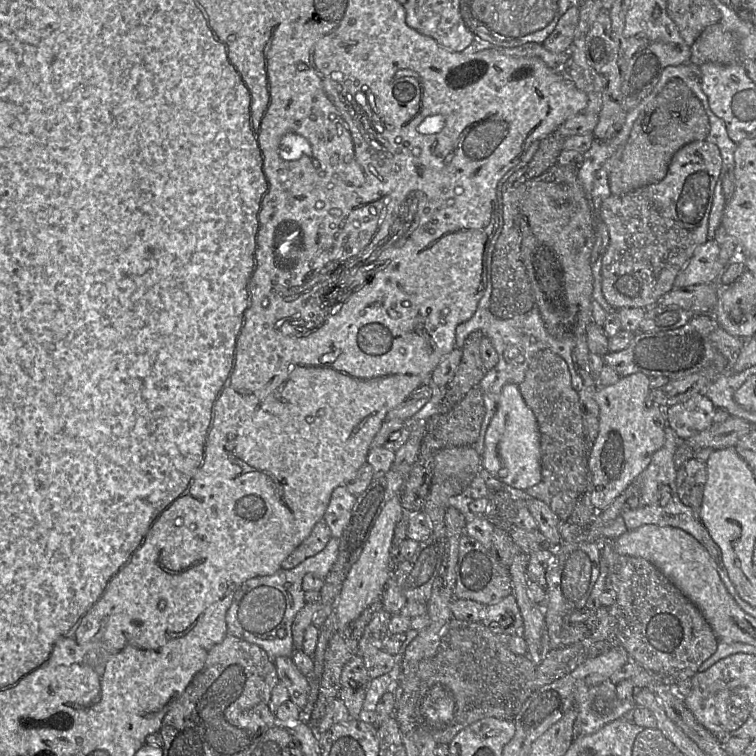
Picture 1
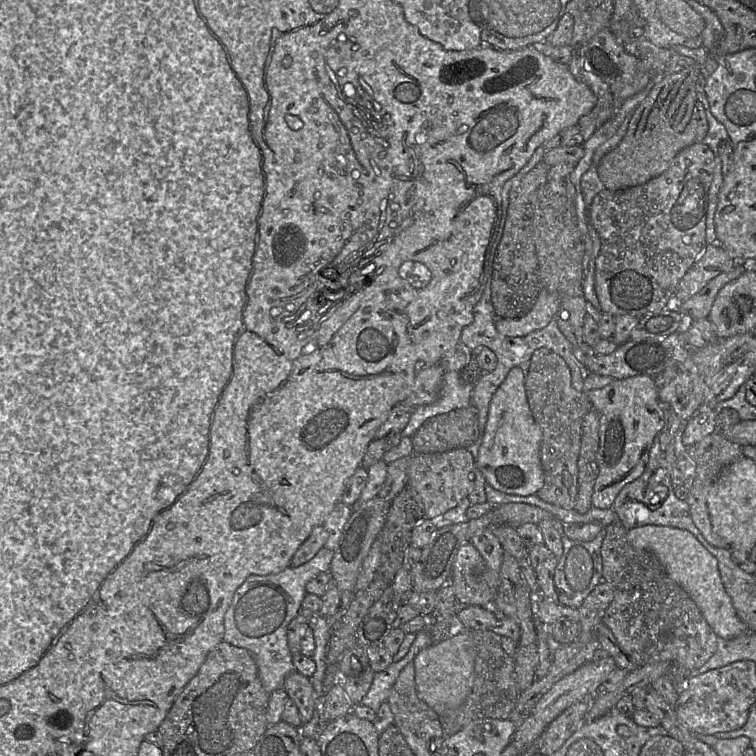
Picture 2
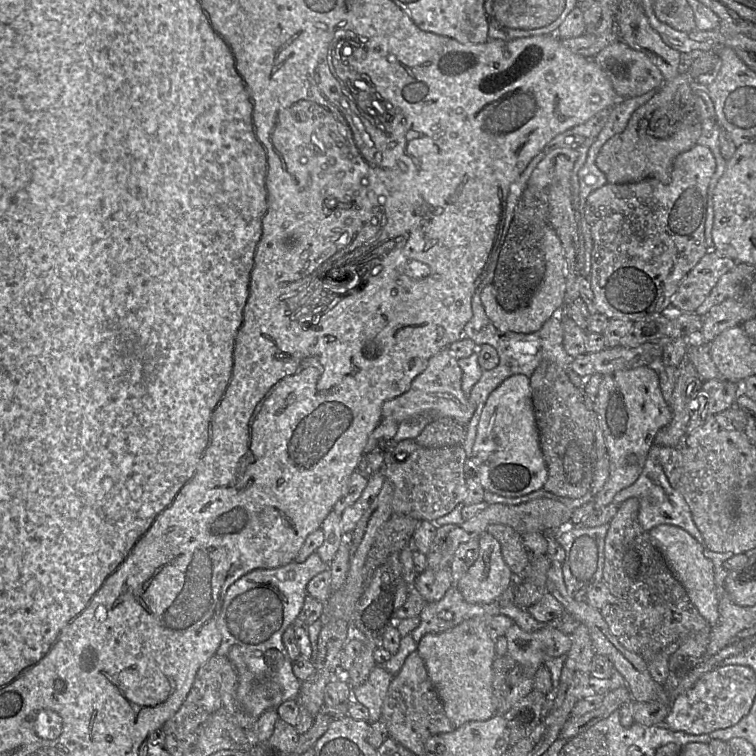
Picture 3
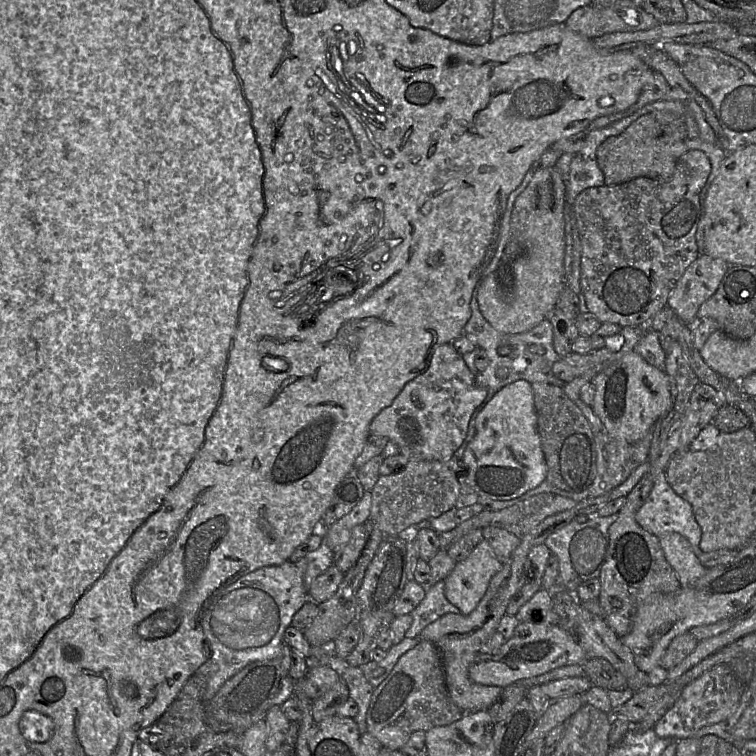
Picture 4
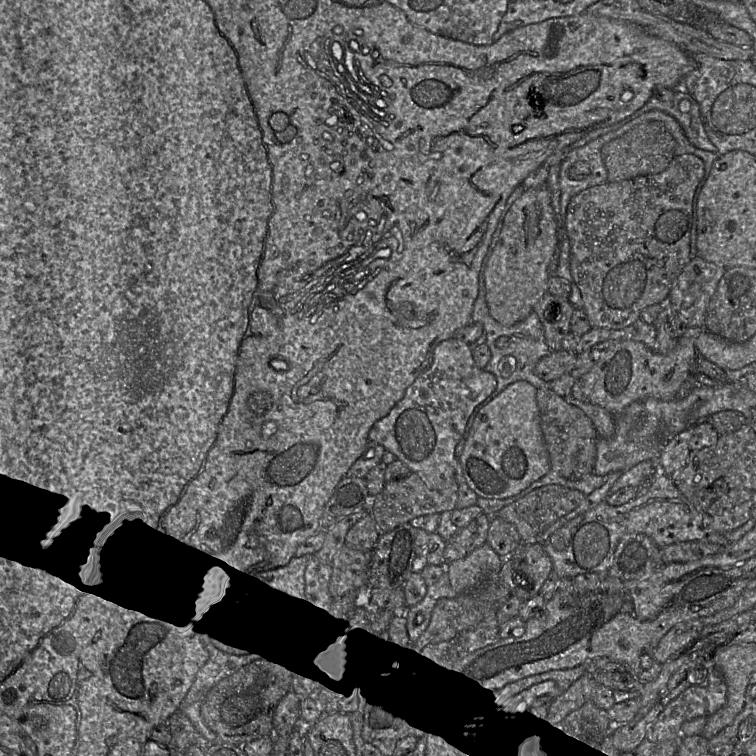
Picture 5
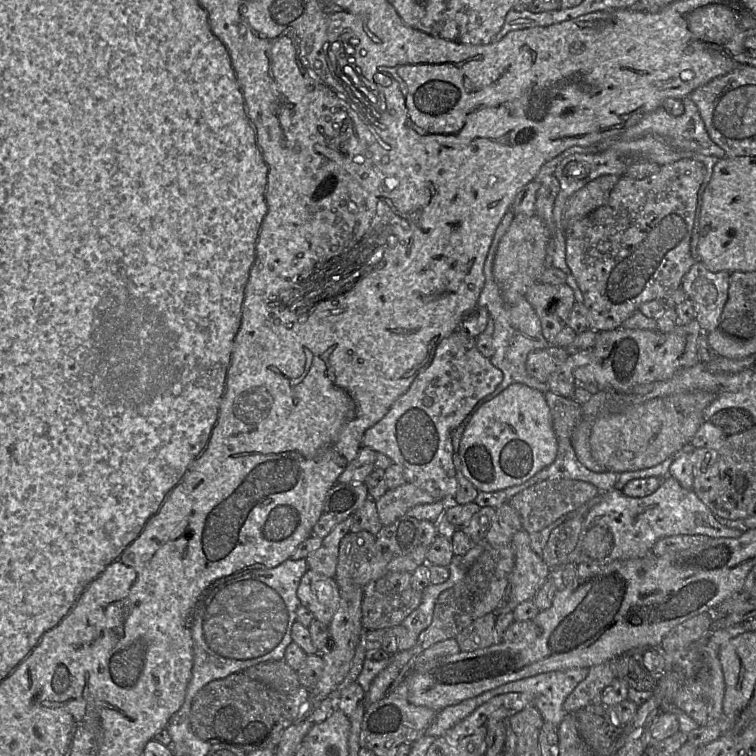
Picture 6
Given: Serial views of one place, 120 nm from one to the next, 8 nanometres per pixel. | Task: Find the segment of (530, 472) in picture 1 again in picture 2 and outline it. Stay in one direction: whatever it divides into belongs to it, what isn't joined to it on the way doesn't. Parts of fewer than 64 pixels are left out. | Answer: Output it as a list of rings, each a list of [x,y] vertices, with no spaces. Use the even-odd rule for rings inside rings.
[[[513,367],[490,401],[482,443],[475,457],[476,467],[484,475],[486,483],[500,492],[518,496],[535,495],[545,480],[541,463],[541,441],[541,428],[535,421],[527,400],[525,376],[521,368]]]

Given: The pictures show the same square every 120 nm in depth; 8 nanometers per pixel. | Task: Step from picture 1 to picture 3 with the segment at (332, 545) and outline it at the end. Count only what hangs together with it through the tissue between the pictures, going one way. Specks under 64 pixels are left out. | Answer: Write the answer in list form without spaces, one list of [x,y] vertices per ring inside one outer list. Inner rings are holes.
[[[313,553],[302,563],[292,562],[279,568],[251,571],[228,588],[218,617],[221,643],[215,655],[225,656],[234,666],[238,675],[237,701],[246,713],[260,717],[267,710],[277,710],[283,703],[297,700],[301,682],[293,673],[293,664],[282,638],[287,628],[295,626],[298,621],[307,596],[308,583],[328,569],[329,565],[317,553]]]

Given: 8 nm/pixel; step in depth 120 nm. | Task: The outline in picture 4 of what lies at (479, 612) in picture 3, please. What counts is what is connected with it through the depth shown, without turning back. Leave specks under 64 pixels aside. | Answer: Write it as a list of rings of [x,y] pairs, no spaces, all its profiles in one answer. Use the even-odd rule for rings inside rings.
[[[439,581],[426,588],[424,599],[411,612],[413,622],[405,637],[408,639],[418,638],[427,626],[448,613],[461,614],[460,610],[447,600],[444,581]]]

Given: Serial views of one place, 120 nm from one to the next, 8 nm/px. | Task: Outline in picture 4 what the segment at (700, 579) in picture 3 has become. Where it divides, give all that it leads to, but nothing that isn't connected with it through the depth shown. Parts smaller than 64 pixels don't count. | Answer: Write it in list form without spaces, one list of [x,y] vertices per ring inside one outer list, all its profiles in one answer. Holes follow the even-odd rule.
[[[676,532],[658,537],[665,558],[675,571],[681,588],[695,582],[706,572],[694,554],[689,541]]]

